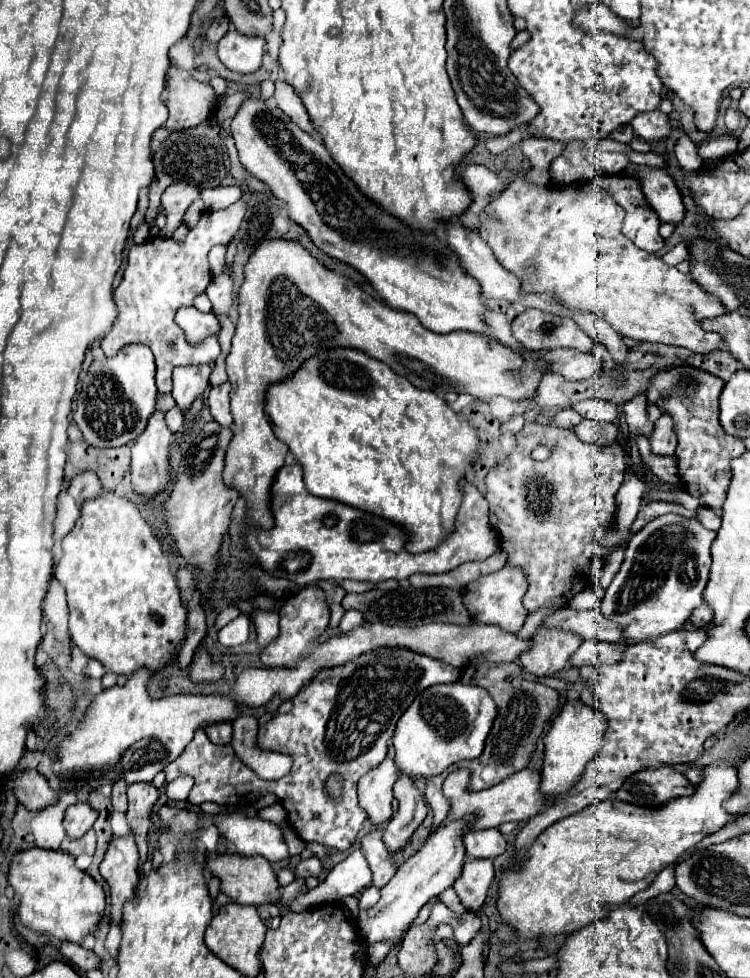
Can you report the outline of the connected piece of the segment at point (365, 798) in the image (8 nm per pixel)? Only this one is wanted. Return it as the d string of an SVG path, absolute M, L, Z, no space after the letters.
M385 758L359 782L359 806L367 812L369 822L373 826L381 826L393 816L391 800L395 780L397 780L395 762L391 758Z

